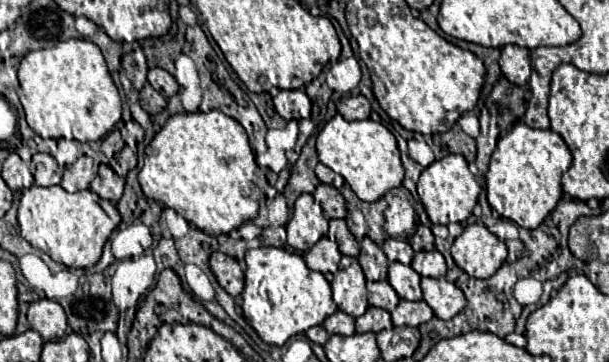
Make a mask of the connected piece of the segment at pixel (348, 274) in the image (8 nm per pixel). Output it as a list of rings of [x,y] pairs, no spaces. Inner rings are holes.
[[[345,255],[339,261],[339,271],[331,281],[331,289],[339,311],[351,317],[361,317],[367,311],[369,303],[365,291],[365,275],[355,257]]]

